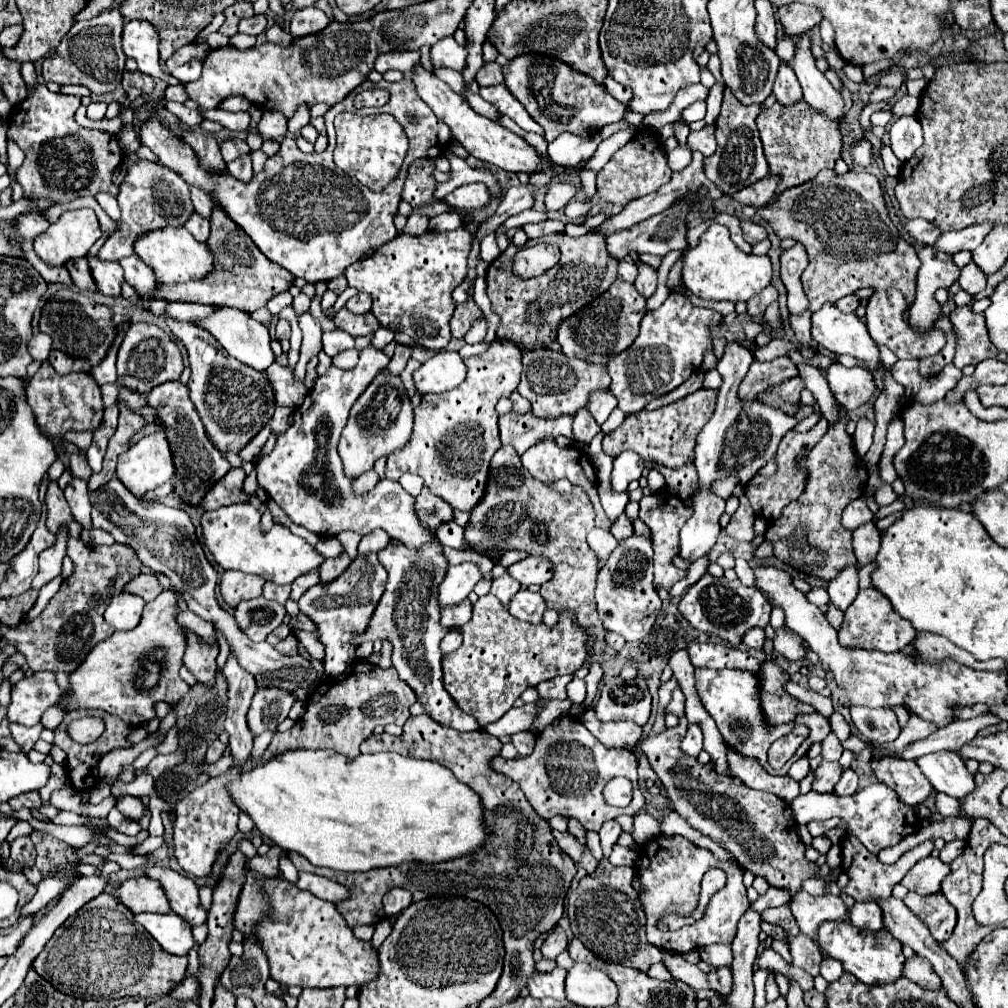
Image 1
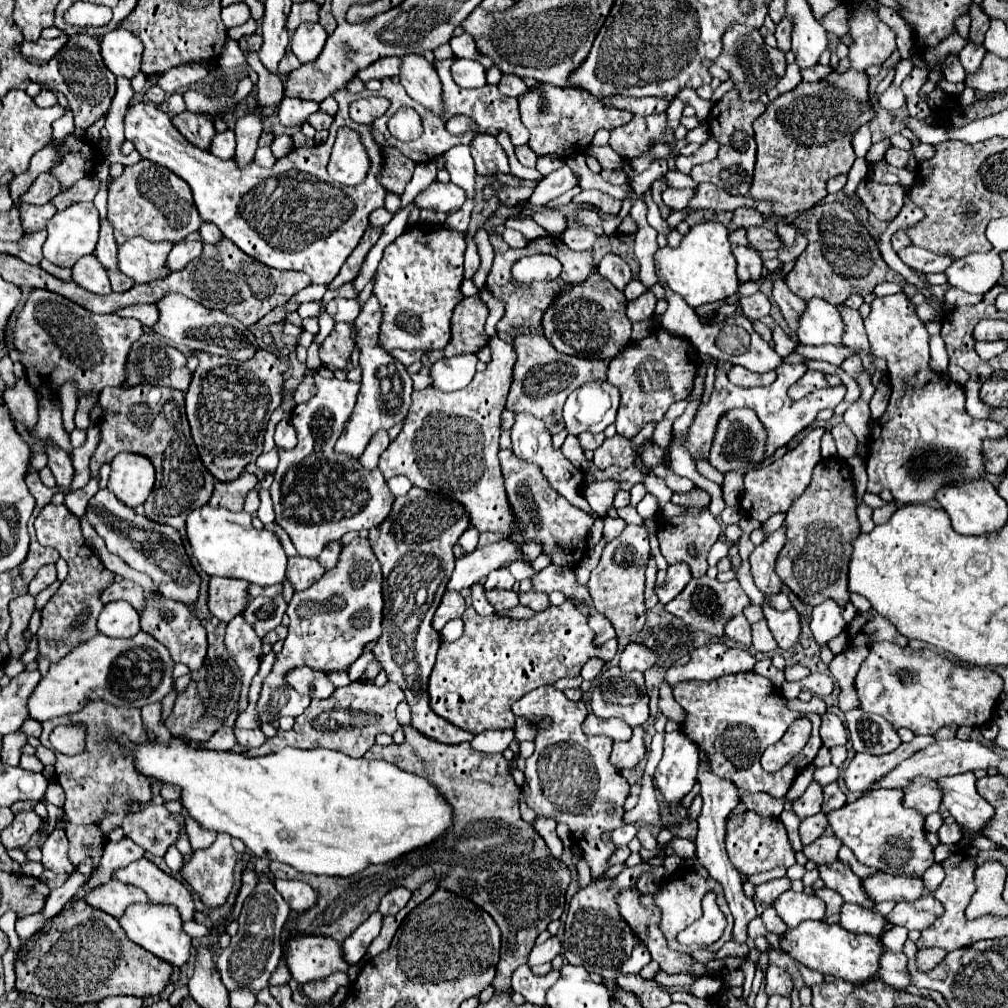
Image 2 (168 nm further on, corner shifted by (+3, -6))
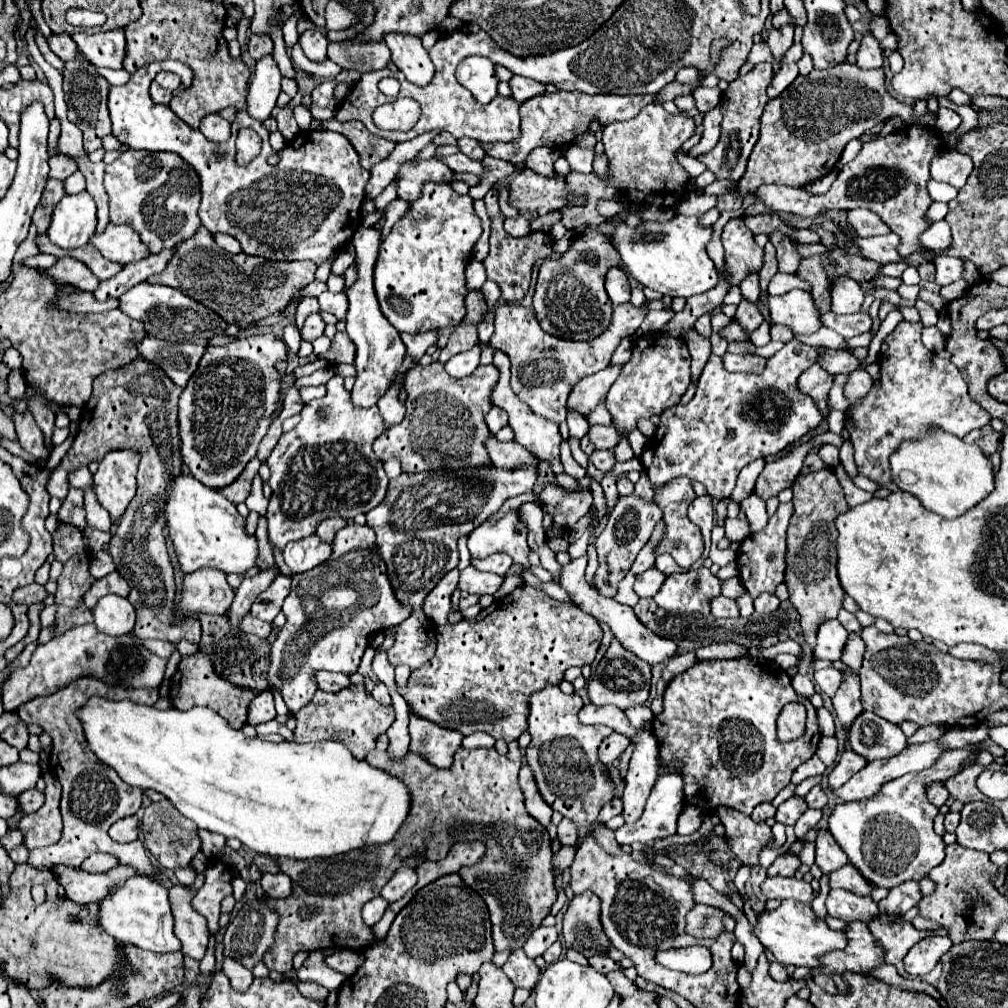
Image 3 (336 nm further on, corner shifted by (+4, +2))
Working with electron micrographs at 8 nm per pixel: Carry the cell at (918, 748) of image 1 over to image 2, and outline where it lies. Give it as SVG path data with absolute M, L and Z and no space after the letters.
M918 735L910 743L902 743L896 751L886 755L870 755L870 753L856 753L850 761L844 779L850 791L868 791L876 781L884 779L892 769L896 769L902 761L910 759L910 755L922 751L924 747L932 745L936 739L934 735Z

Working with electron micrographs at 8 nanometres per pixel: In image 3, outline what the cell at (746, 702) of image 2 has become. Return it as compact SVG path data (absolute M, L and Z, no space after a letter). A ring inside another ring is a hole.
M763 657L697 661L691 669L683 671L667 685L663 695L663 711L653 717L651 729L659 743L659 775L669 773L675 767L675 761L681 763L685 805L699 807L705 815L713 815L719 807L729 807L743 815L751 815L759 803L773 801L775 795L789 785L793 771L813 757L821 738L817 711L811 701L795 693L791 687L791 677L779 665L775 665L775 661ZM791 701L805 705L805 735L789 743L781 743L777 741L775 721L781 707Z

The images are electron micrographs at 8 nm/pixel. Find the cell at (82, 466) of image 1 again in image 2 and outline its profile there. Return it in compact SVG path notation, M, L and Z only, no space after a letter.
M34 289L16 321L16 349L24 353L22 365L26 369L26 379L40 399L40 419L32 431L34 441L60 447L68 455L72 453L70 437L62 431L60 401L52 401L52 397L64 381L76 381L80 389L78 395L102 391L104 387L118 387L124 379L126 351L138 335L142 335L142 327L138 319L96 315L58 293Z

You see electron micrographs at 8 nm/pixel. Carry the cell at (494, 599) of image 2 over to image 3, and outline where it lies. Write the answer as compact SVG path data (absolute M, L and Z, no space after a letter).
M469 565L467 569L461 571L459 577L459 589L467 591L467 593L479 593L479 595L493 595L499 587L501 587L503 577L501 575L493 575L493 573L483 573L477 571L473 565Z

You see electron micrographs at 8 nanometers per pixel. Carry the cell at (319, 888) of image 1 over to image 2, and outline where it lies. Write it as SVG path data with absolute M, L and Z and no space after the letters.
M276 879L274 881L278 893L284 897L284 901L290 905L290 909L296 911L308 911L316 905L318 893L304 881L284 881Z

